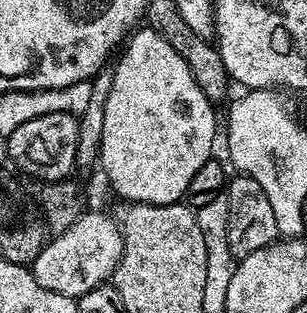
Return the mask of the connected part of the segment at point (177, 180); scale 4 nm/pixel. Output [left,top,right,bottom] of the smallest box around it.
[100,29,215,205]

